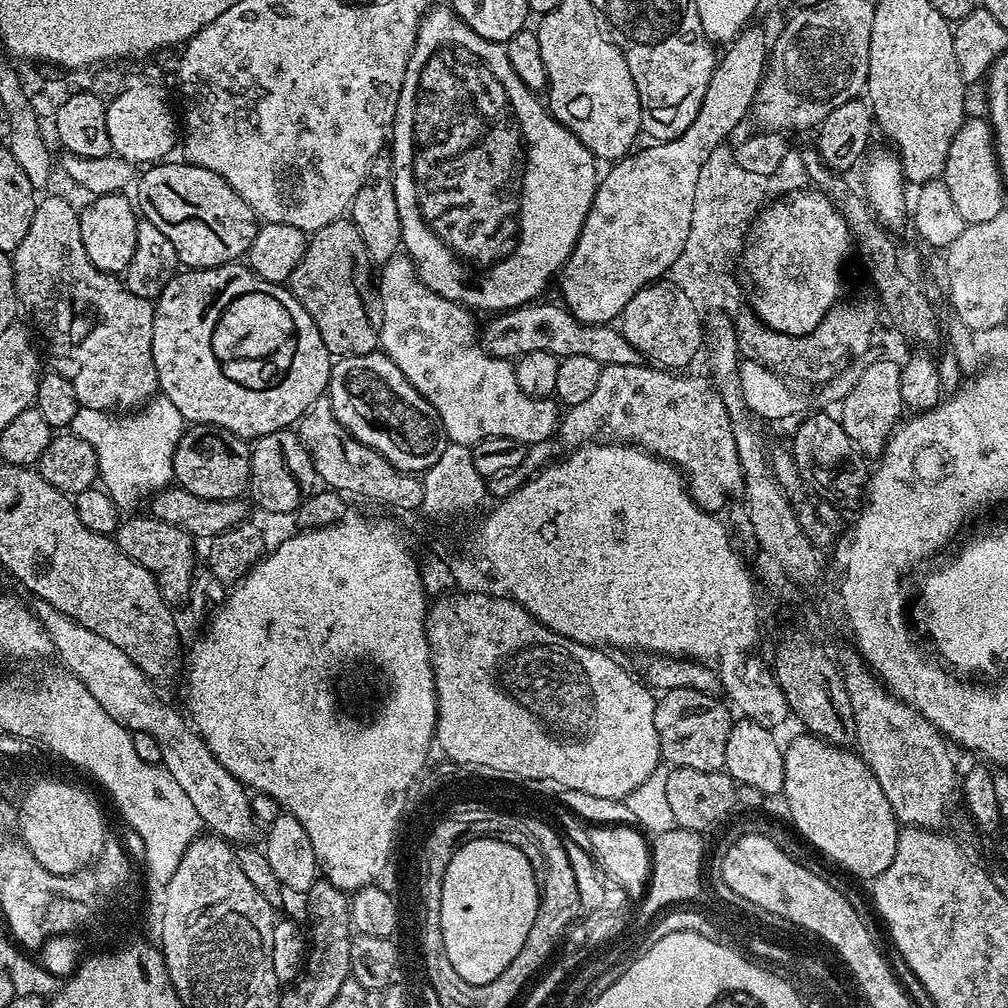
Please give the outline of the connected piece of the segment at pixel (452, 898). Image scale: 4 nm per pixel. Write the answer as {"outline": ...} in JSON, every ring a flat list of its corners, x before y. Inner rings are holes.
{"outline":[[476,834,473,835,470,842,466,842,457,850,454,858,450,858,450,866,446,866,444,877,439,883,442,886,442,896,440,898,441,930,442,942,445,943,446,958,450,958,454,970,458,970,458,974,462,978,466,978,466,982,471,984,494,982,498,978,498,974,502,974,502,970,506,970,506,966,510,966,510,962,514,962,514,958,518,958,518,950,522,950,522,946,526,942,526,934,530,934,530,926,534,926,534,918,538,914,538,906,542,895,542,888,538,883,537,869,532,867,532,863,526,858,526,854,522,854,522,850,518,850,510,842,496,840,494,836]]}

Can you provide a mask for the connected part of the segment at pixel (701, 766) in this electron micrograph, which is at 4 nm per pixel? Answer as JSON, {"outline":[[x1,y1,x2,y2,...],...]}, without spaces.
{"outline":[[669,688,657,699,654,726,658,730,660,755,672,768,719,772,726,762,726,742,734,723,734,712,723,699,693,688]]}

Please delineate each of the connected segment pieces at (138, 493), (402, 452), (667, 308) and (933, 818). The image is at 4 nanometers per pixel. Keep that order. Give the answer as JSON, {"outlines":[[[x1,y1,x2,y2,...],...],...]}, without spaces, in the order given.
{"outlines":[[[153,397,143,408,127,414,113,414,81,407,69,425,71,435,89,442,98,456,99,481,122,510,138,500,169,487,175,479,173,454,181,440,186,421,169,399]],[[381,351,366,355,339,357,332,366,326,393,331,398,331,408,339,424,356,440,382,454,396,468,404,472,420,474,431,467,443,452,446,440,437,412,430,402,410,386,396,363]],[[666,278,648,284,622,310,620,331,645,359,669,370,685,369,704,344,704,325,694,303,693,297,686,295,677,281]],[[845,671,844,685,846,694,850,694,850,706,854,706,855,751,864,759,866,766,870,766,874,778,878,778,878,786,882,786,882,794,886,794,886,802,890,802,890,810,894,810,897,821,913,828,943,829,952,795,958,792,958,772,956,776,949,741,919,710,893,695,873,671]]]}

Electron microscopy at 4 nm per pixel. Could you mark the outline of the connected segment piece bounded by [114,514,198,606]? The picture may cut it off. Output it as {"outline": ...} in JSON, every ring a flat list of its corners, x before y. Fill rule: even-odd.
{"outline":[[151,514,132,516,123,521,114,533,116,544,134,562,138,562,154,578,162,598,170,606,187,601,188,591,192,585,192,577,197,571,196,548,194,537,178,526,170,526,170,522,157,520]]}

